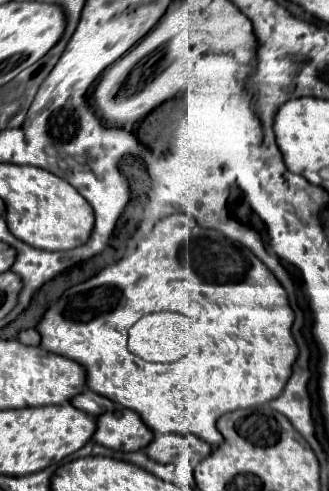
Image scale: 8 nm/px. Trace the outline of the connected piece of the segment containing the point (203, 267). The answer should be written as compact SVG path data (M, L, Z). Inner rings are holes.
M174 213L166 219L162 219L160 223L156 223L156 227L152 229L152 233L140 241L140 245L136 247L134 253L122 257L118 263L108 265L106 269L102 269L98 275L94 275L92 279L78 283L74 287L70 287L54 305L50 305L50 309L46 311L44 319L40 321L38 329L42 333L42 343L40 347L44 347L46 351L70 357L74 361L78 361L80 365L86 367L86 377L88 377L88 387L92 387L92 391L100 393L100 395L108 395L112 401L120 403L122 407L128 407L132 411L136 411L142 421L154 431L154 433L192 433L204 441L208 441L210 445L220 445L224 441L224 437L220 435L220 431L216 429L216 421L228 413L228 411L236 411L236 409L248 409L248 407L256 407L262 403L272 401L276 395L282 393L286 381L292 375L292 365L298 359L298 347L296 341L292 337L292 323L294 323L294 311L288 303L288 295L284 291L284 287L280 285L280 281L272 275L272 271L248 249L248 247L234 247L240 243L230 241L228 237L224 237L220 231L214 229L204 229L198 227L198 223L186 215L186 213ZM191 336L191 353L180 359L184 353L188 353L188 341Z

